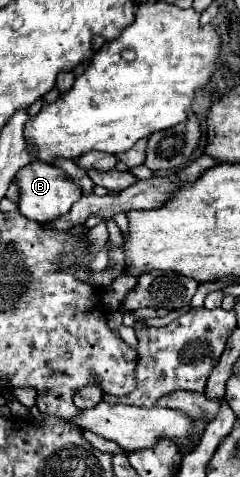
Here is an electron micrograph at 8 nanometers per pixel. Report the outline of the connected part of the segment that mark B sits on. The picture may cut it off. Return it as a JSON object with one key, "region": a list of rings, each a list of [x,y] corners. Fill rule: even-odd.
{"region":[[[34,161],[28,167],[20,169],[16,173],[16,183],[20,185],[20,201],[18,201],[20,213],[38,223],[56,221],[60,215],[68,213],[72,205],[82,197],[82,191],[76,183],[72,183],[58,167],[42,161]]]}

